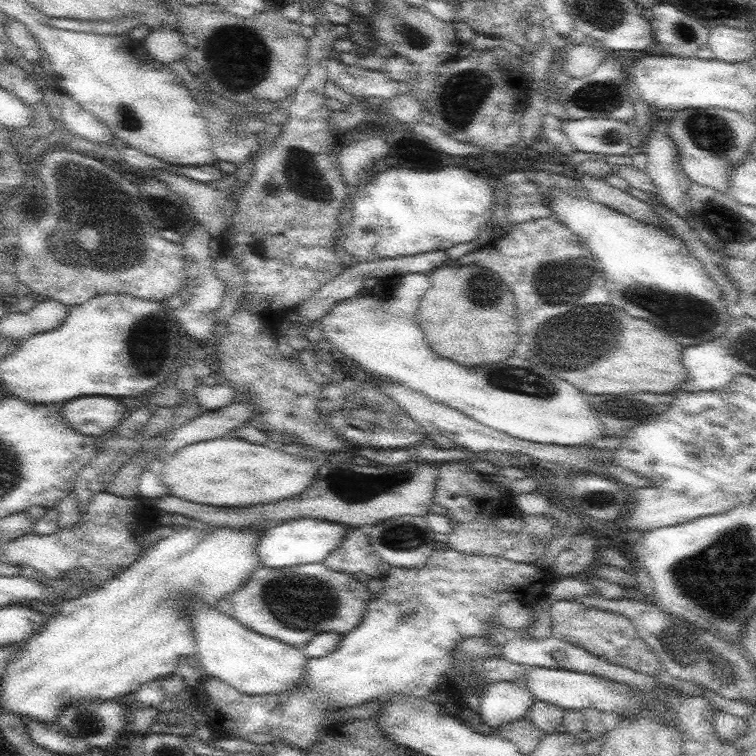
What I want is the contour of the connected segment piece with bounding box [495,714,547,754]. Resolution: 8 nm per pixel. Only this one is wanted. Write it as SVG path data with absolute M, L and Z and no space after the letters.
M529 714L525 718L521 718L519 722L503 724L503 728L495 730L495 734L513 742L521 754L531 754L541 744L541 740L547 736L541 728L537 728L533 724Z

